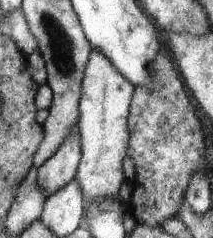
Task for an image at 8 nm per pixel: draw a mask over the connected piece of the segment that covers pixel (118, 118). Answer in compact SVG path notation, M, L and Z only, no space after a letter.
M91 50L82 81L82 94L78 105L78 128L82 145L82 158L75 179L84 193L84 205L93 200L109 198L129 209L118 196L123 176L123 159L127 155L130 138L128 117L134 85L115 69L114 65L97 50Z

